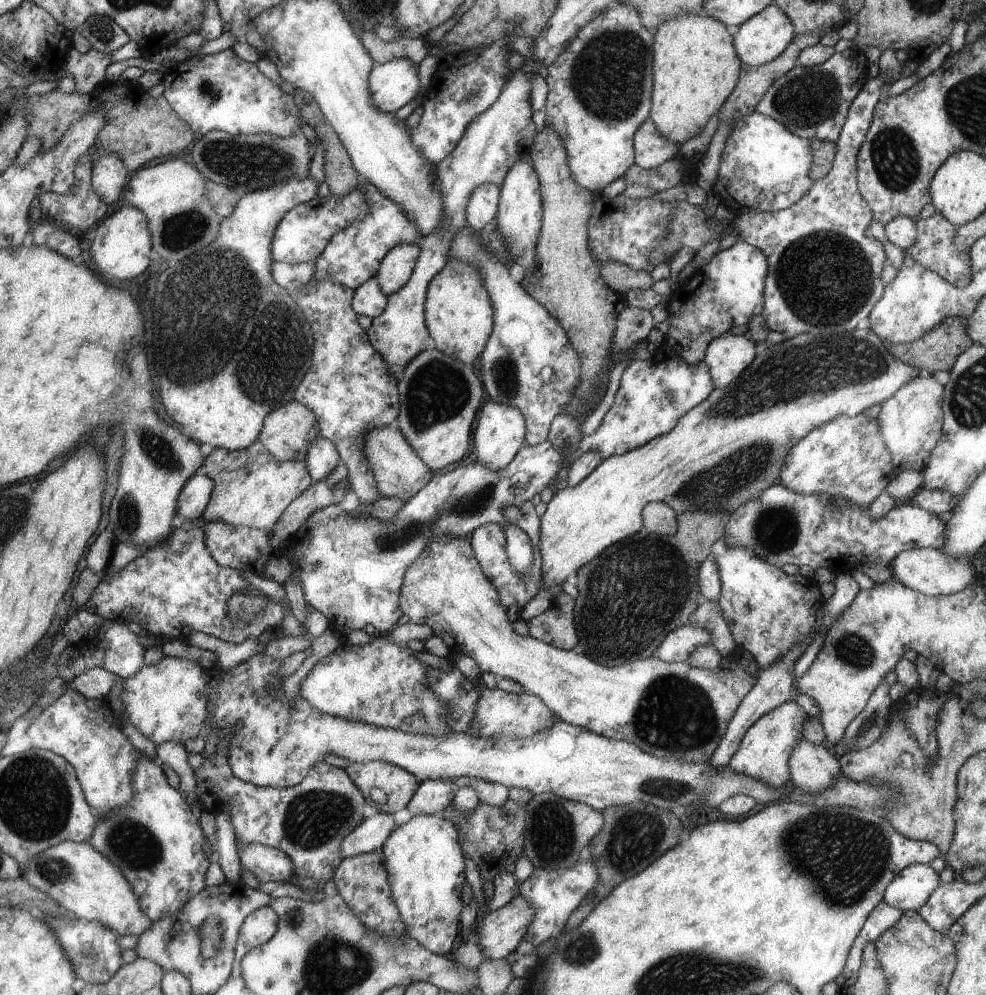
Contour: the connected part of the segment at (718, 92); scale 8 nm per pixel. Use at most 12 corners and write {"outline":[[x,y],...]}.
{"outline":[[686,13],[653,33],[652,119],[698,136],[738,84],[733,36]]}

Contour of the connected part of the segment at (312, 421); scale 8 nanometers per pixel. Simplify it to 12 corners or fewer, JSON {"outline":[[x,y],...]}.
{"outline":[[307,405],[273,410],[259,441],[279,461],[305,460],[322,427]]}

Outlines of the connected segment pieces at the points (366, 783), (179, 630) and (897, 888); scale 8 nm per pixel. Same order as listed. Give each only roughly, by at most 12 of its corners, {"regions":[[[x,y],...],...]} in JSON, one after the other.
{"regions":[[[384,761],[350,762],[348,777],[371,803],[372,788],[387,800],[373,804],[394,814],[411,802],[419,779]],[[200,523],[105,575],[84,609],[166,640],[238,644],[280,627],[267,596],[220,566]],[[911,864],[893,878],[883,901],[917,911],[938,885],[932,867]]]}

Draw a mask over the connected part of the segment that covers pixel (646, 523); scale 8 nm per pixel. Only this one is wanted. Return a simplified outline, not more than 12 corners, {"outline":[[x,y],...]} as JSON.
{"outline":[[652,501],[643,508],[643,528],[660,536],[678,530],[669,504]]}

